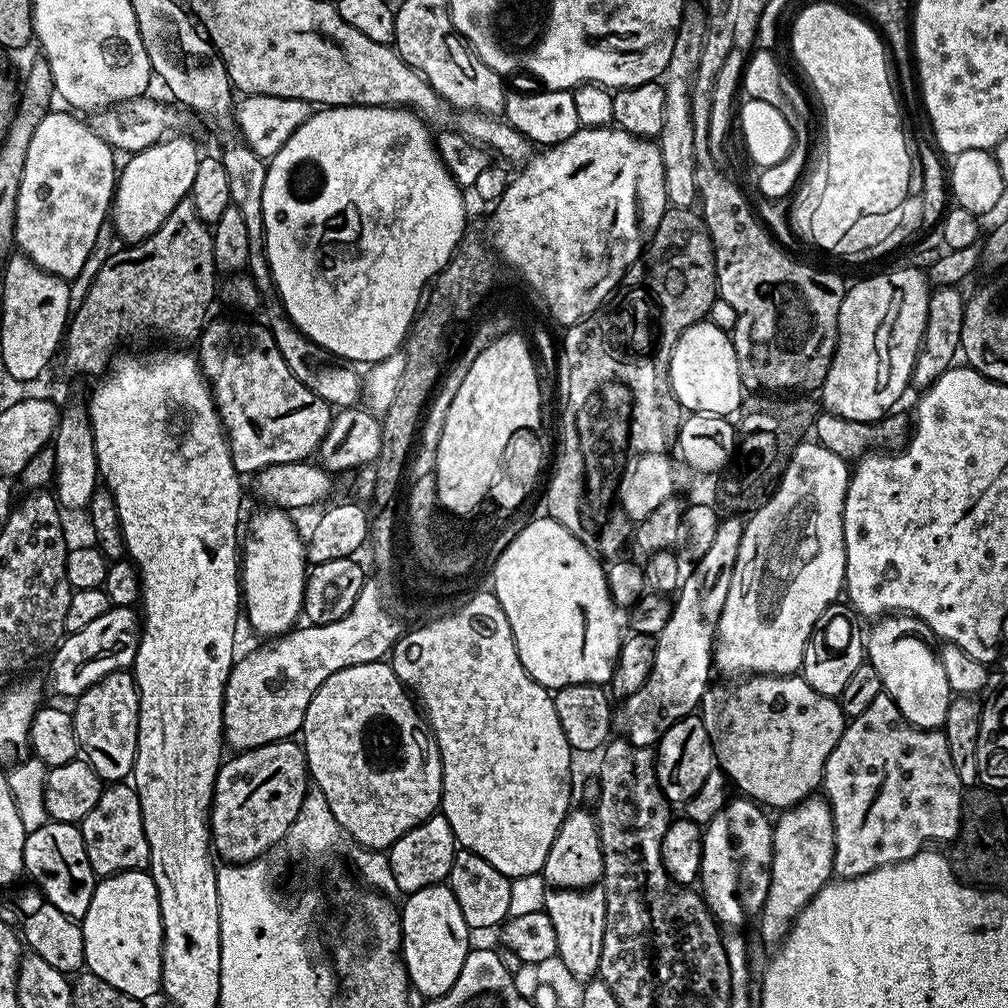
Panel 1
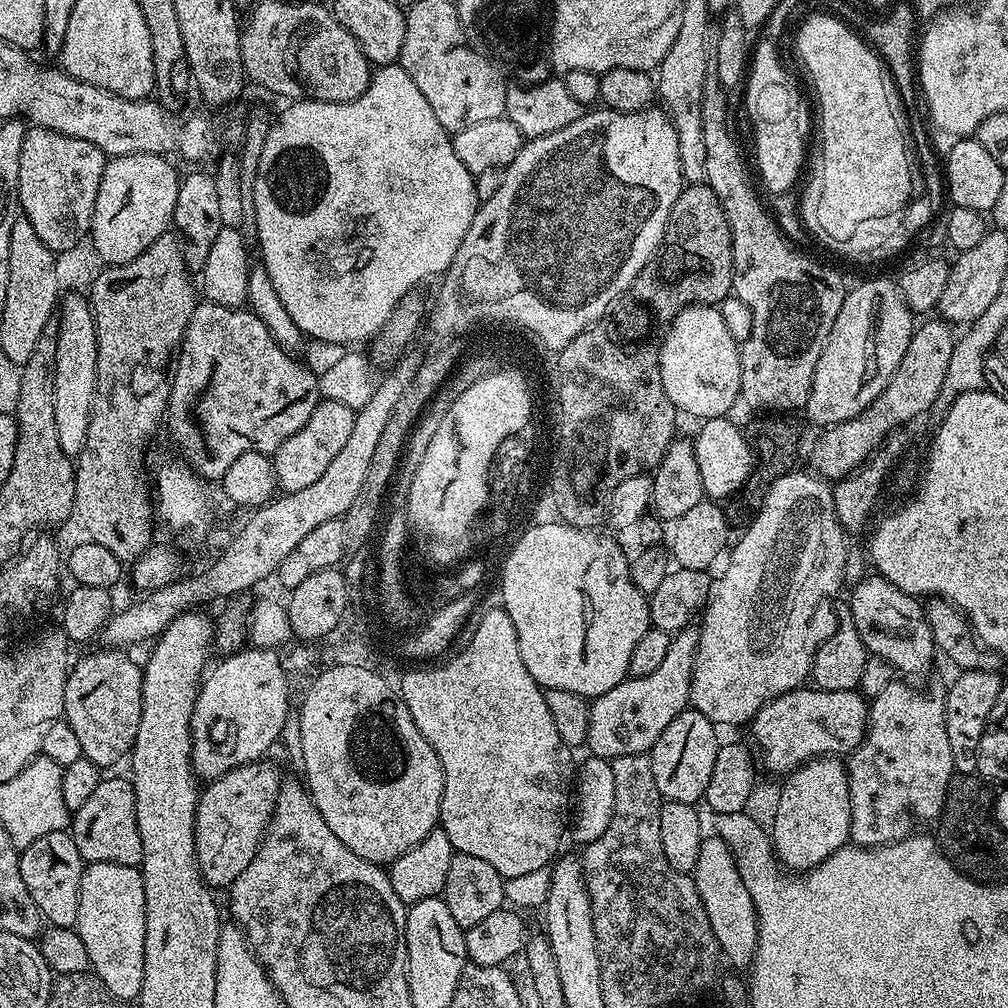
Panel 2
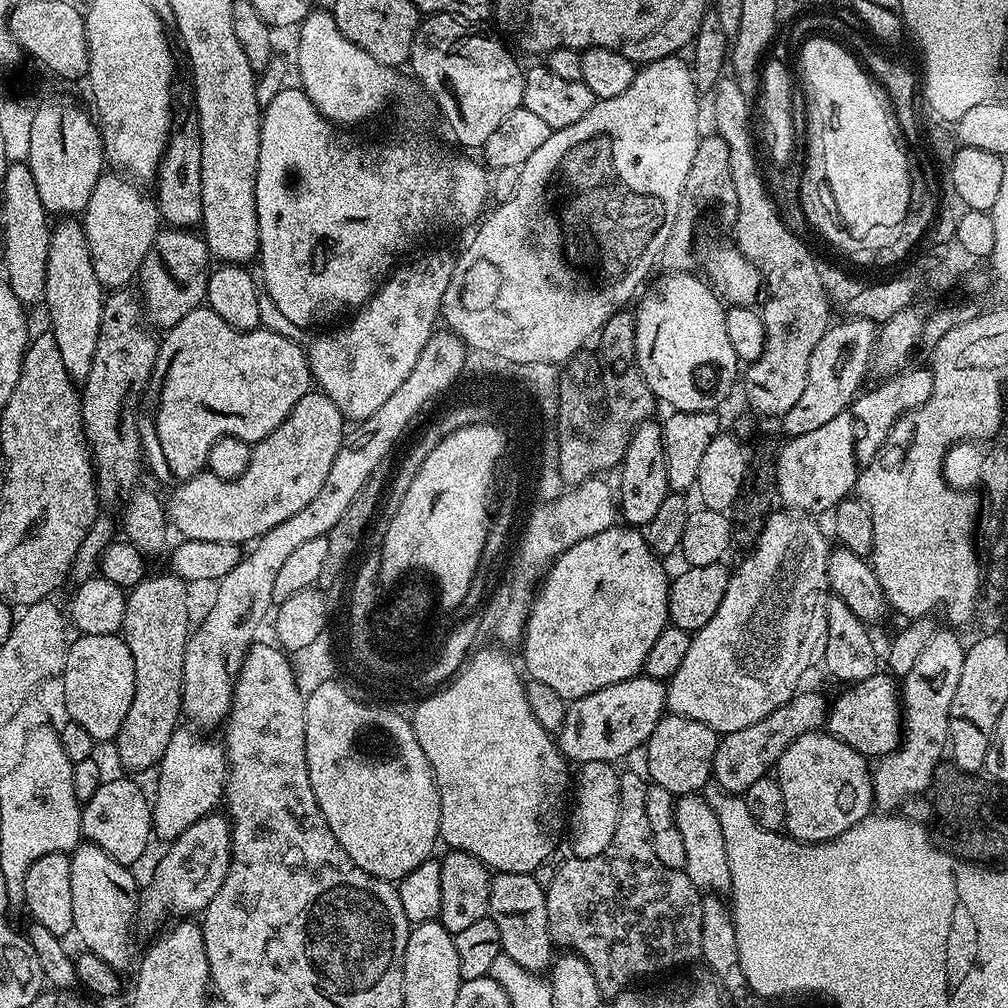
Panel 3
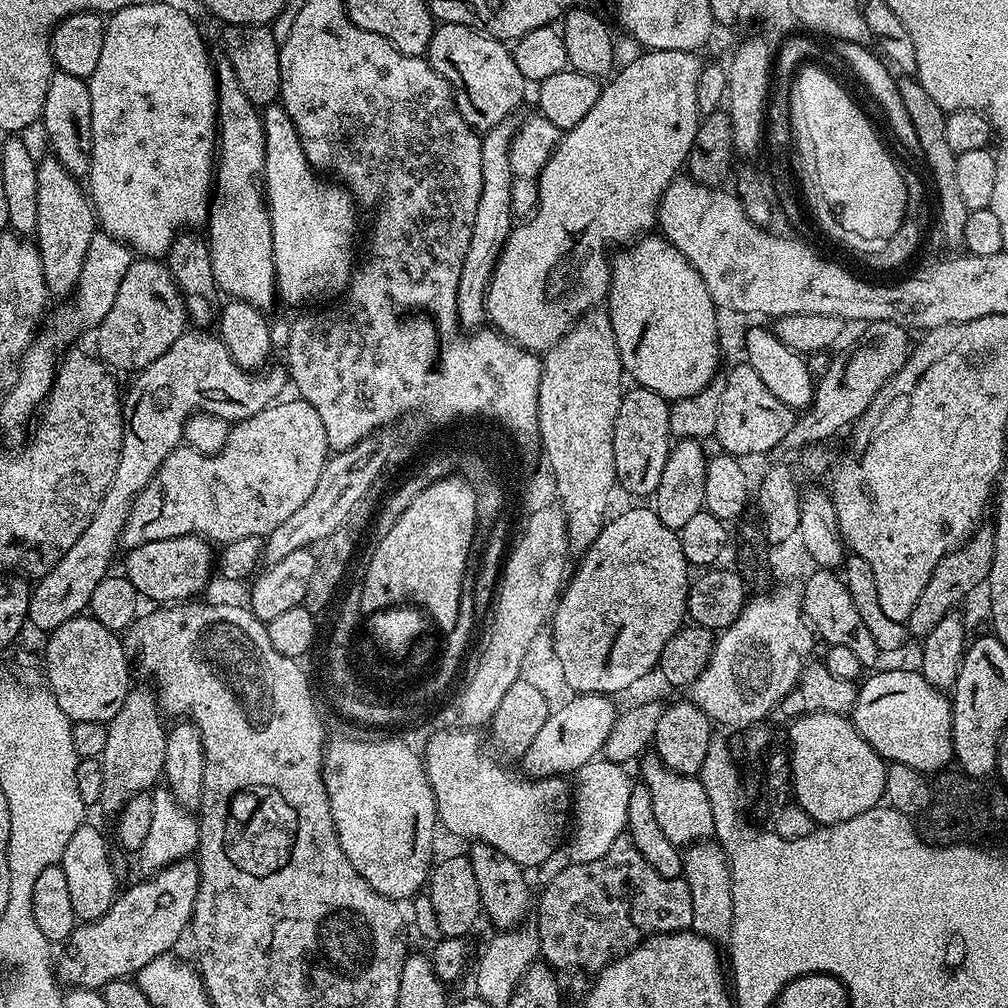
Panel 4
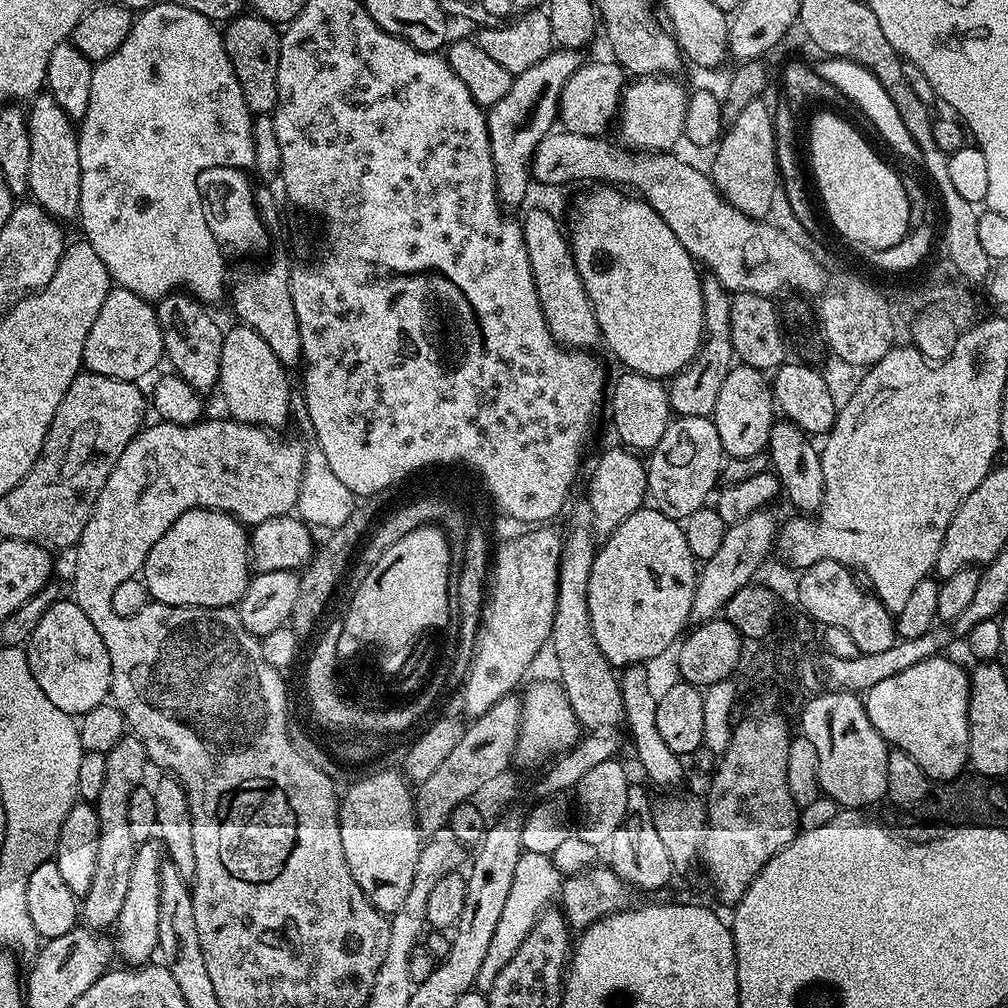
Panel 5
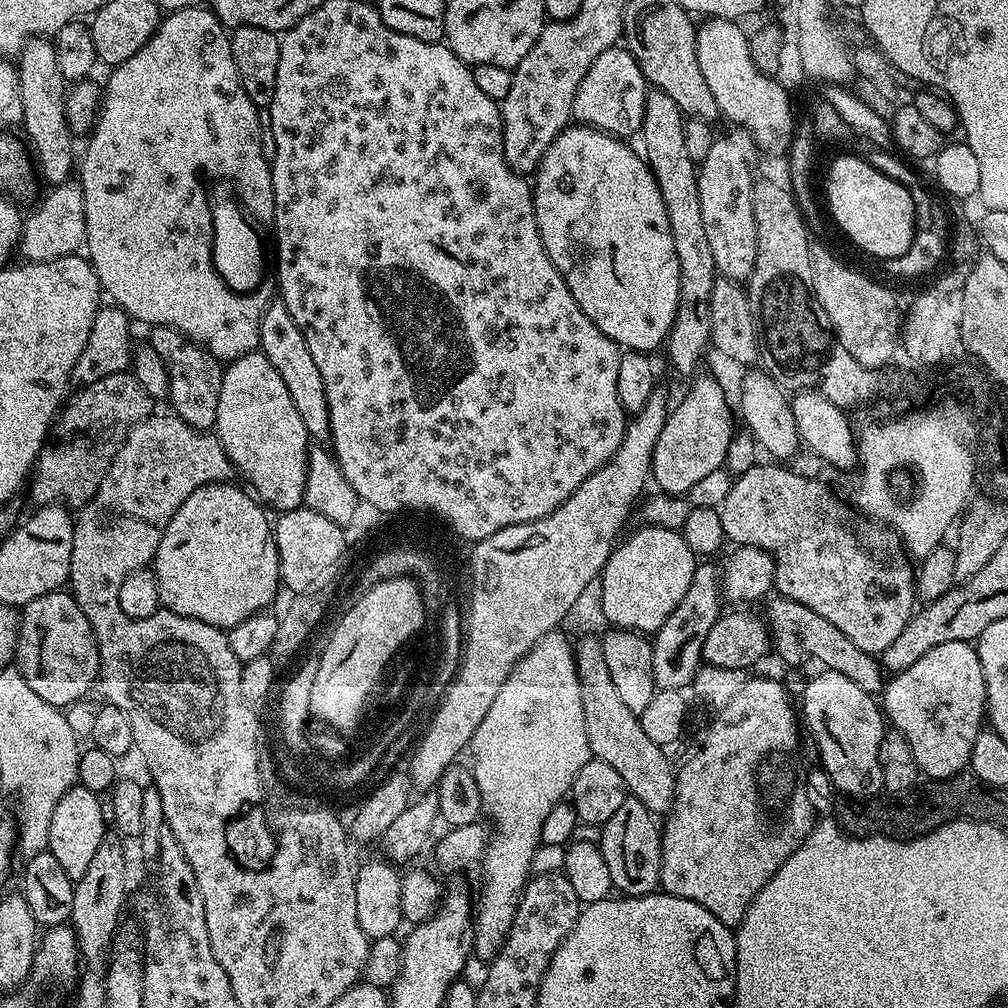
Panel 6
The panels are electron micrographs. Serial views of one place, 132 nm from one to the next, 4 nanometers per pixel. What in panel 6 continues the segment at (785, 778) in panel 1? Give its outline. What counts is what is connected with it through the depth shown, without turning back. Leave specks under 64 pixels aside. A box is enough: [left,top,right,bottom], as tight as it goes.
[882,640,987,780]

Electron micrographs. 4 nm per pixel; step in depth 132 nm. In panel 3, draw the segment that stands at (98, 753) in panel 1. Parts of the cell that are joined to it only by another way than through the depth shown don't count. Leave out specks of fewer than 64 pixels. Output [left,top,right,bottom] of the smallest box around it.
[63,635,134,742]

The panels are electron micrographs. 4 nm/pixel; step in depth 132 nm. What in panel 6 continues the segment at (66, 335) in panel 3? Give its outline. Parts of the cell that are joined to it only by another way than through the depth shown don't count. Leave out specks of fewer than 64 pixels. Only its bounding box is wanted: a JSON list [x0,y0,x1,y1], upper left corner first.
[16,38,74,185]

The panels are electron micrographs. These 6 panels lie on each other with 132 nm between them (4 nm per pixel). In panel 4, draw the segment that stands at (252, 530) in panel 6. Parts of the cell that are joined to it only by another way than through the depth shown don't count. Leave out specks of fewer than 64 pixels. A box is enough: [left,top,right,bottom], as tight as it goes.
[123,536,214,601]

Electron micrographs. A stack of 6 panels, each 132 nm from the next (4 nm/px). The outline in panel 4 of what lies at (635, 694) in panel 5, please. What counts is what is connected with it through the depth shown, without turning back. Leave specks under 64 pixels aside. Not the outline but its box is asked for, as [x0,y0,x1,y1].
[639,754,716,846]

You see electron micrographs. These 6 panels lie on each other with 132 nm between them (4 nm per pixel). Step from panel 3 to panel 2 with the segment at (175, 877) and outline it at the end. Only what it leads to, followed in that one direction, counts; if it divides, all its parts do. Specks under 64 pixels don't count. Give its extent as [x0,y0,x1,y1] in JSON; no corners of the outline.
[194,758,282,889]

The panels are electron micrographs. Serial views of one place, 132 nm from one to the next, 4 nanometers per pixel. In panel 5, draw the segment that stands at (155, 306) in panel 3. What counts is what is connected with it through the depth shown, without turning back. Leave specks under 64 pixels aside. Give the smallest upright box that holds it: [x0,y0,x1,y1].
[83,286,164,382]

